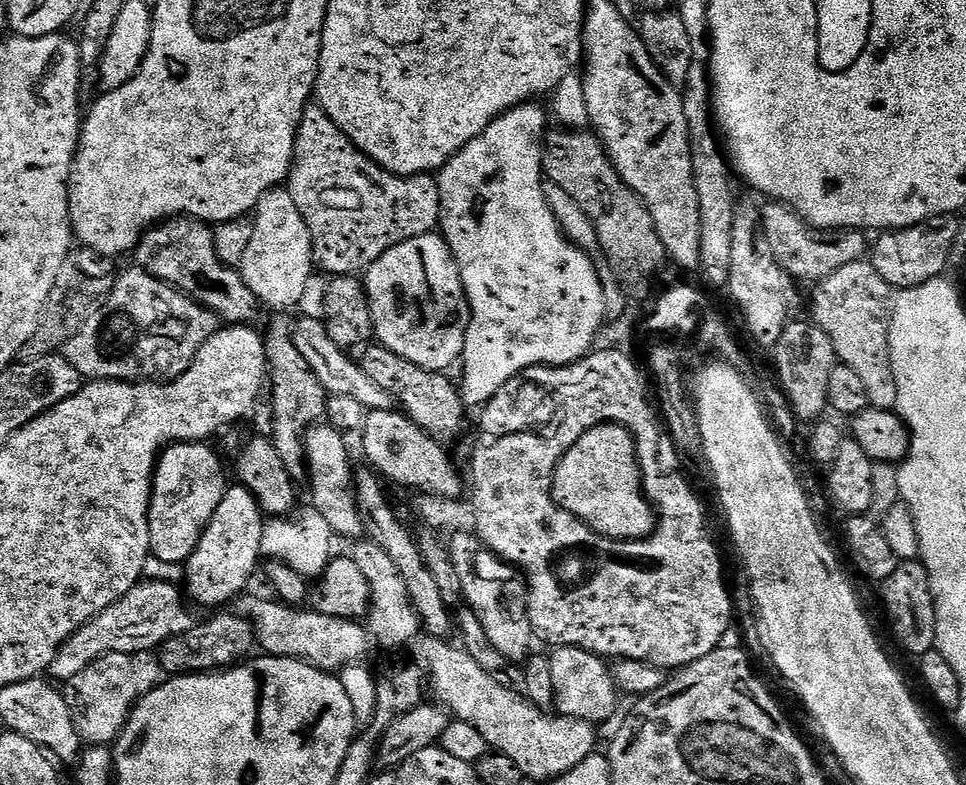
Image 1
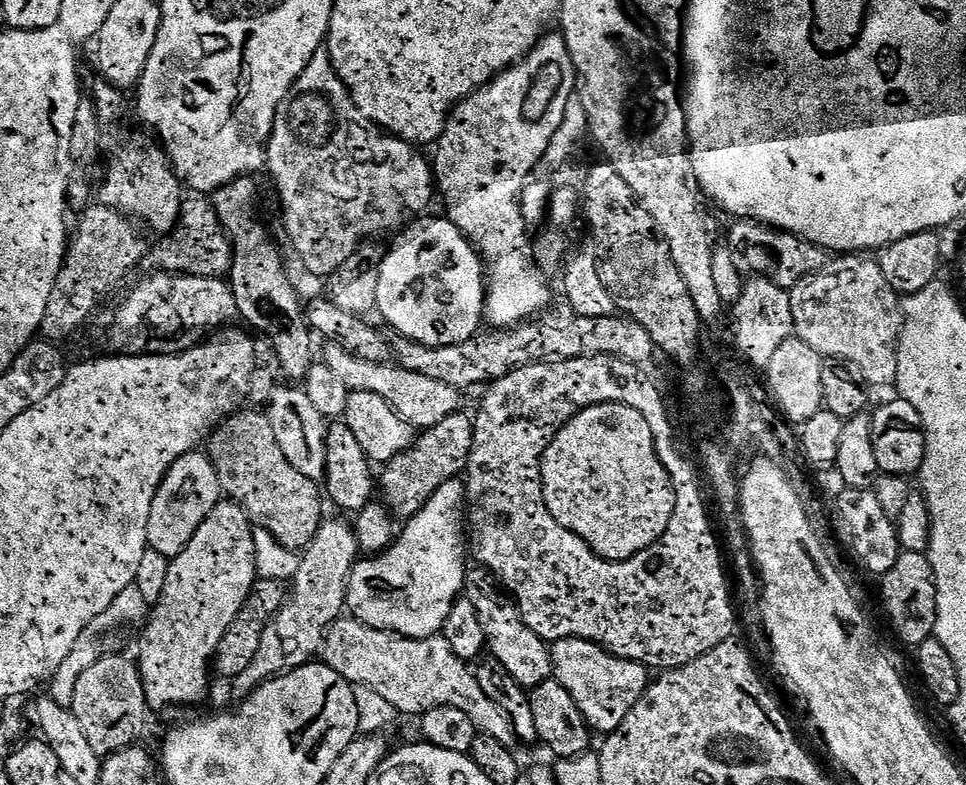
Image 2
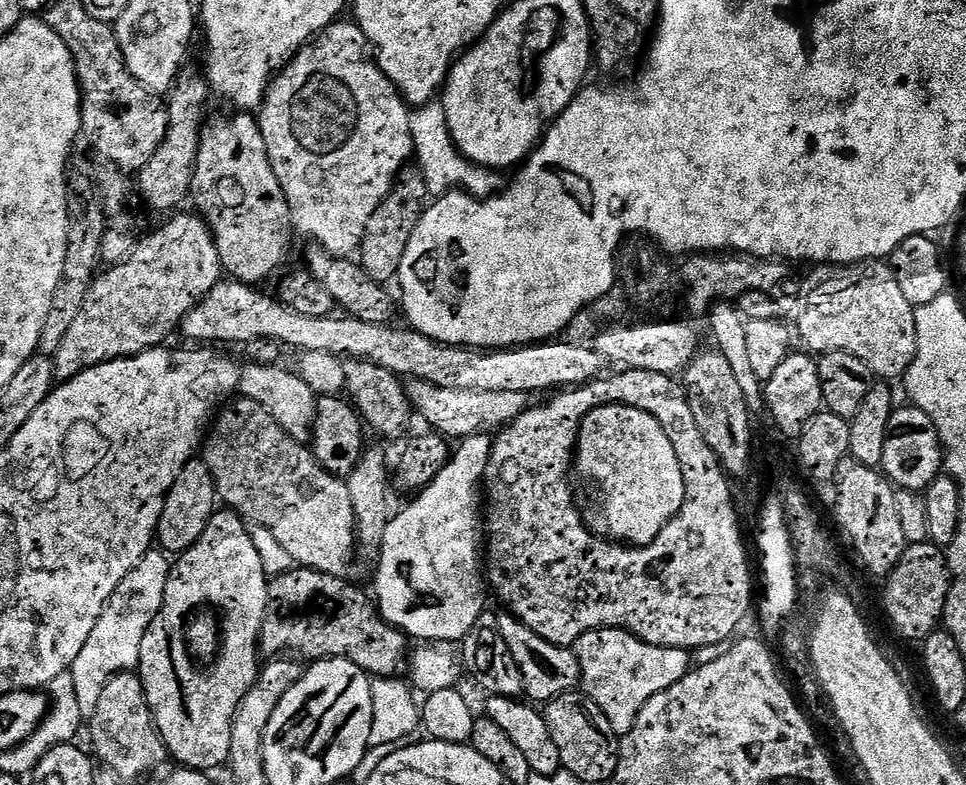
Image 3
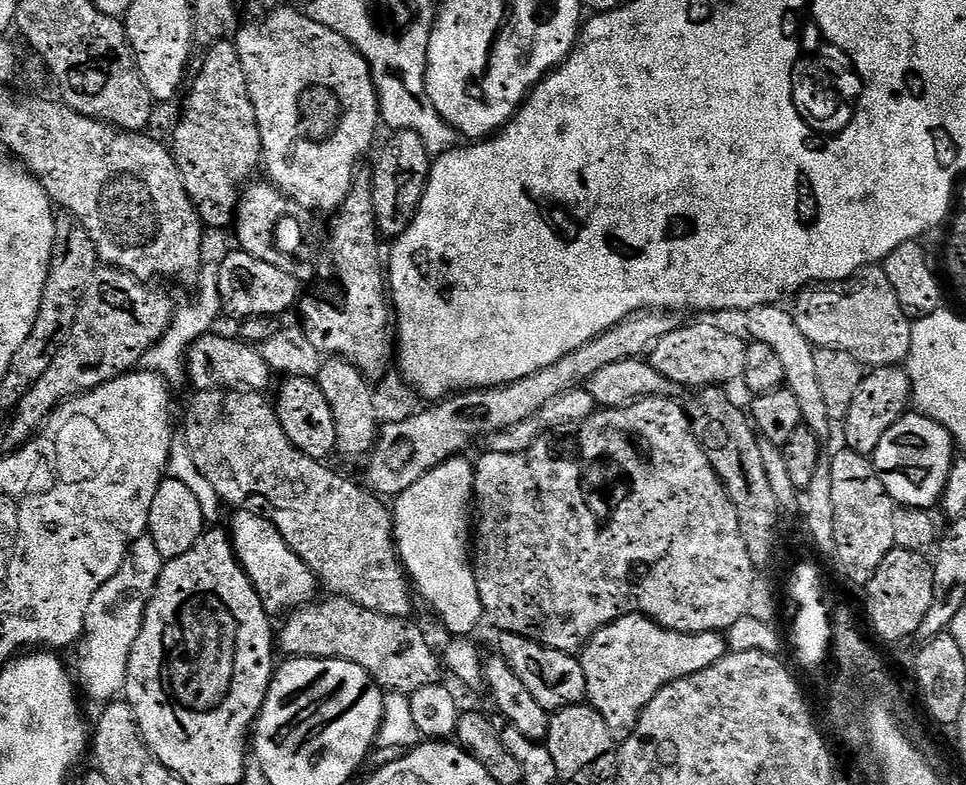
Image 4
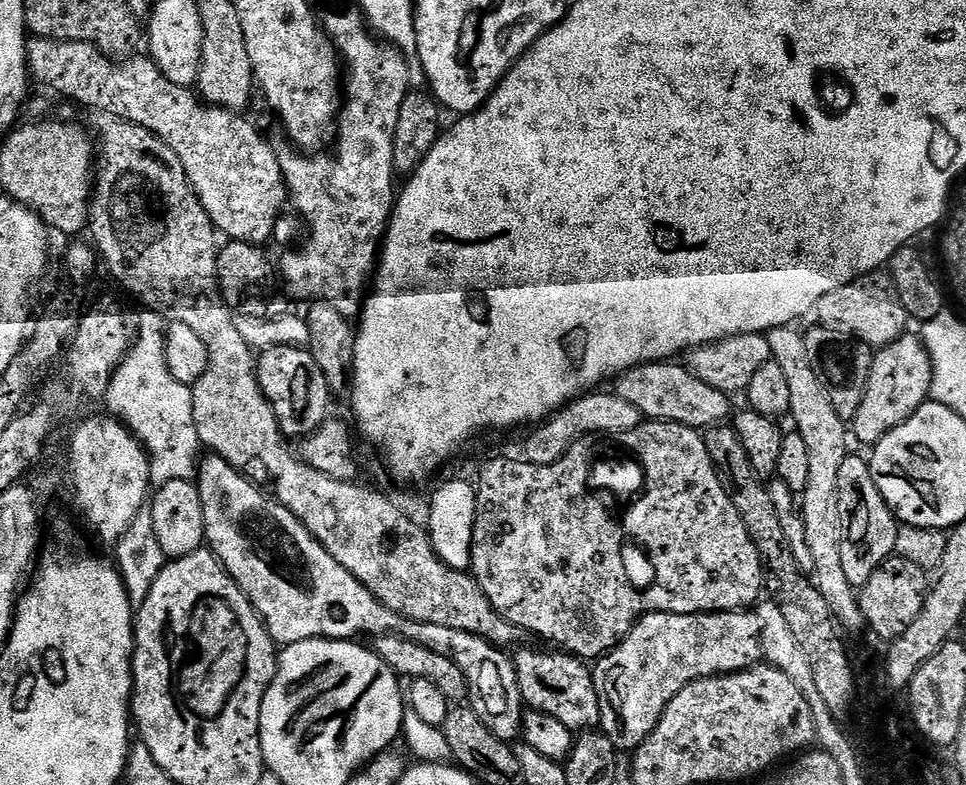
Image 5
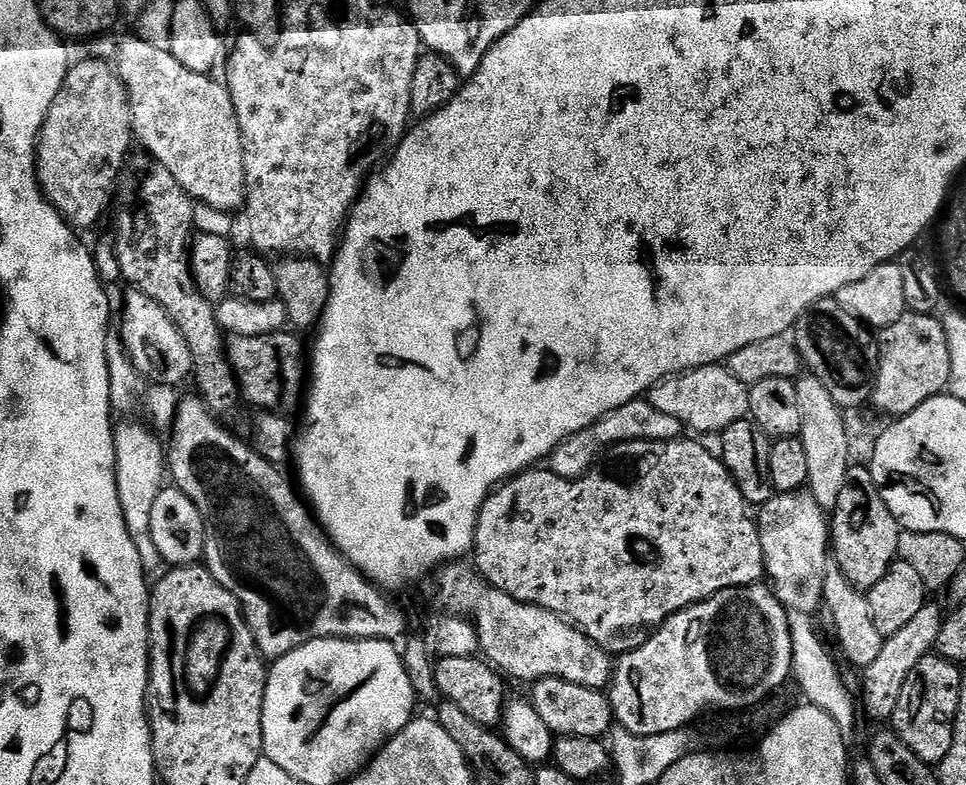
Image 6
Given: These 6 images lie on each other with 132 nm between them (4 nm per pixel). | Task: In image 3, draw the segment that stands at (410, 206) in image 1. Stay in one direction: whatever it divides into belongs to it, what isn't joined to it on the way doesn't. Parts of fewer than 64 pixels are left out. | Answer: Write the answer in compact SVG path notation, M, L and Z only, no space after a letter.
M334 22L329 28L325 28L319 36L305 44L283 68L273 75L272 83L269 84L268 92L264 96L264 103L258 109L258 119L260 121L260 133L266 142L266 154L270 158L270 166L274 170L274 178L278 178L278 186L282 186L282 194L288 203L291 227L297 228L306 239L321 244L324 247L321 249L327 255L348 258L359 249L366 230L366 222L370 222L370 214L374 214L381 202L390 194L393 184L396 183L396 177L413 159L414 153L412 151L412 135L408 126L409 105L384 77L380 65L370 55L360 27L354 22L340 23Z

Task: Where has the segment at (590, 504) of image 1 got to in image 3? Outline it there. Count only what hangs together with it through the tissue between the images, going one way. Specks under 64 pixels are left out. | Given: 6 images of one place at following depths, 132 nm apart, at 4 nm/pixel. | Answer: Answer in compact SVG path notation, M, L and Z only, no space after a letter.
M608 404L585 416L577 432L574 449L574 470L598 488L600 504L585 511L585 523L593 535L626 546L644 547L652 544L680 512L686 500L685 480L673 443L666 437L661 424L651 413L623 404Z

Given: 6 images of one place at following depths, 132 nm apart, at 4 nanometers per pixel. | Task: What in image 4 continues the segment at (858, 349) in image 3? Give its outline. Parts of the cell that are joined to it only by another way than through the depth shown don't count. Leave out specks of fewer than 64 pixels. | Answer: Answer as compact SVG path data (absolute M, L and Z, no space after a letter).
M869 266L848 280L837 280L834 284L813 287L807 294L801 295L799 300L800 305L794 308L796 322L816 348L842 350L869 369L895 368L907 361L913 321L902 310L898 294L894 294L894 286L890 286L890 278L886 278L883 267Z

